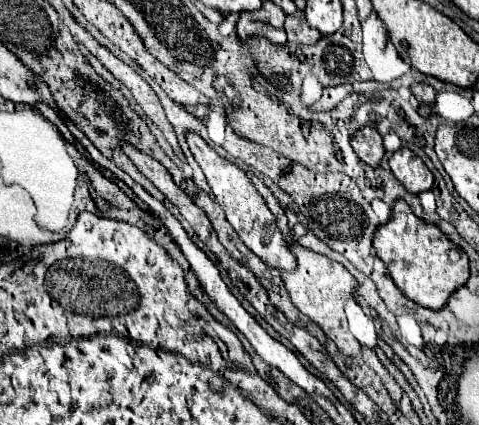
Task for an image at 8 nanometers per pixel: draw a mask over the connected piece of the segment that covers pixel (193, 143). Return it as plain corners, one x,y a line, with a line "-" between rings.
187,135
187,143
189,143
189,149
191,149
195,161
199,163
199,167
203,169
203,173
207,177
207,183
209,183
213,195
215,195
215,201
223,207
227,221
237,231
241,241
259,259
263,259
269,267
275,267
279,271
295,271
297,261
295,261
293,253
289,251
287,243
283,241
283,235
277,227
277,221
275,221
273,213
269,211
265,199
259,195
259,191
249,181
249,177
237,165
233,165
231,161
217,155
199,135

